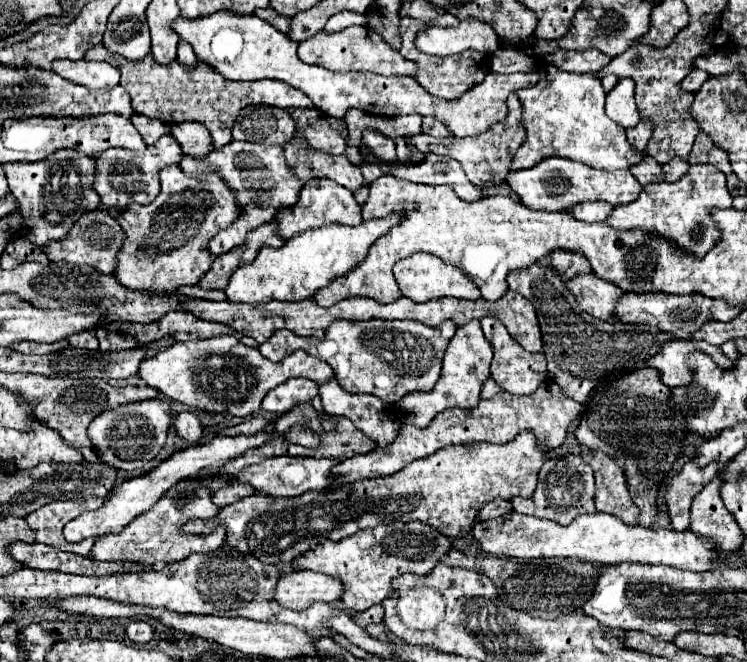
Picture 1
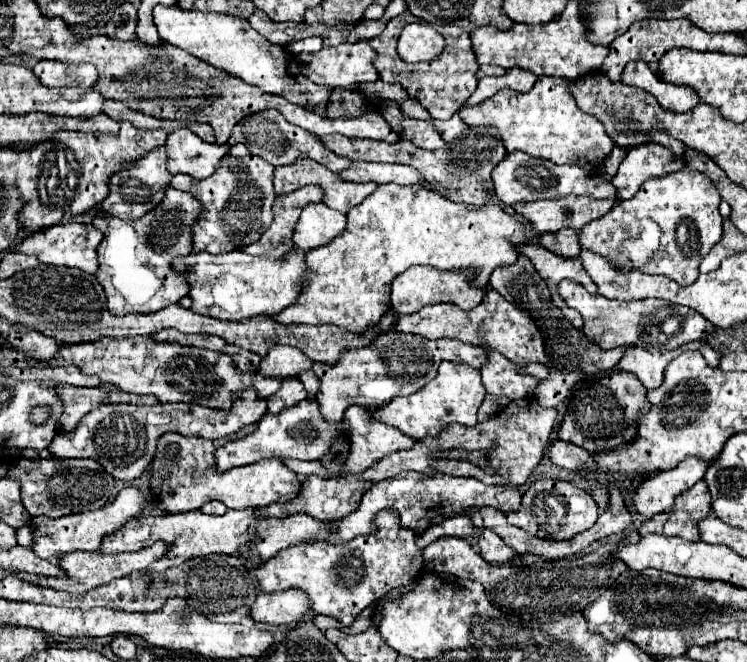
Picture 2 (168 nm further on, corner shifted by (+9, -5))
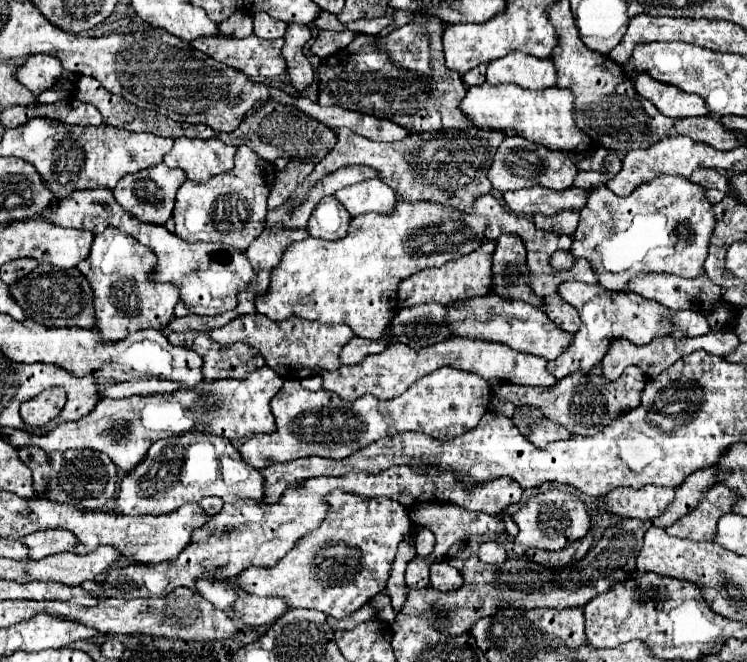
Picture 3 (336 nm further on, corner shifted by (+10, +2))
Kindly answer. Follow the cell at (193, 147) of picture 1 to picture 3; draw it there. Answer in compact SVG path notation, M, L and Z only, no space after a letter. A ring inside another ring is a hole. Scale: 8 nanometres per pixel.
M180 137L174 141L172 151L166 153L164 163L184 169L194 183L206 183L214 175L230 171L234 167L234 155L236 147L222 143L218 137L206 141Z

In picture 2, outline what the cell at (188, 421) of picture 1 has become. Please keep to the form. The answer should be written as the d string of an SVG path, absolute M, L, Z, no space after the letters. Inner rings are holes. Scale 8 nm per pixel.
M167 432L159 438L155 458L151 462L151 486L161 488L159 508L169 514L181 514L199 510L209 500L219 500L227 508L249 508L269 506L273 502L293 500L301 490L301 478L289 470L279 458L259 460L255 464L231 468L229 472L215 470L213 458L215 446L211 440L197 436L179 436L179 432Z

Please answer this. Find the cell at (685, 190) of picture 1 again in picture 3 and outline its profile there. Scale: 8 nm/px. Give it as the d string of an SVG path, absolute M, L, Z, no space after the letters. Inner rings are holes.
M662 175L652 183L644 183L628 197L614 195L606 185L598 185L588 191L586 209L580 211L580 223L572 237L570 253L584 257L598 275L598 285L612 293L630 291L628 283L638 273L670 273L678 277L698 277L704 273L704 259L708 257L708 241L714 227L712 205L704 197L700 185L690 183L686 177Z

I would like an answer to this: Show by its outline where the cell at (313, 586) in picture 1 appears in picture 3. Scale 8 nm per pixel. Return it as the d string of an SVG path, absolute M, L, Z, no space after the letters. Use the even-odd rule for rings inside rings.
M240 593L238 601L234 601L232 611L238 619L242 619L248 627L272 625L280 615L288 611L286 601L280 597L254 597L248 593Z

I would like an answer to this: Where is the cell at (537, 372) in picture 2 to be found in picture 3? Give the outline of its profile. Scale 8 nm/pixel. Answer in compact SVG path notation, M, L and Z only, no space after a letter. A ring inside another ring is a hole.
M452 337L442 343L424 347L420 351L410 349L402 343L390 345L380 355L366 357L358 365L342 365L336 371L324 371L322 377L324 377L324 389L340 395L346 401L354 401L362 397L364 393L372 393L376 399L394 399L400 393L404 393L414 381L418 381L420 377L440 367L454 367L460 371L476 373L484 377L486 381L500 379L500 381L508 381L508 383L524 385L524 387L552 387L556 383L556 377L546 371L546 363L548 361L542 357L514 351L502 343L492 343L484 339L468 339L468 337L466 339Z

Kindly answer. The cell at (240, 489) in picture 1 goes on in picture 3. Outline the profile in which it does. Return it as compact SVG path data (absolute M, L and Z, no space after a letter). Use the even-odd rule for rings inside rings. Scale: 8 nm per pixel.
M204 497L200 503L202 503L202 509L206 509L206 513L210 513L210 515L216 515L224 505L224 501L218 497Z

